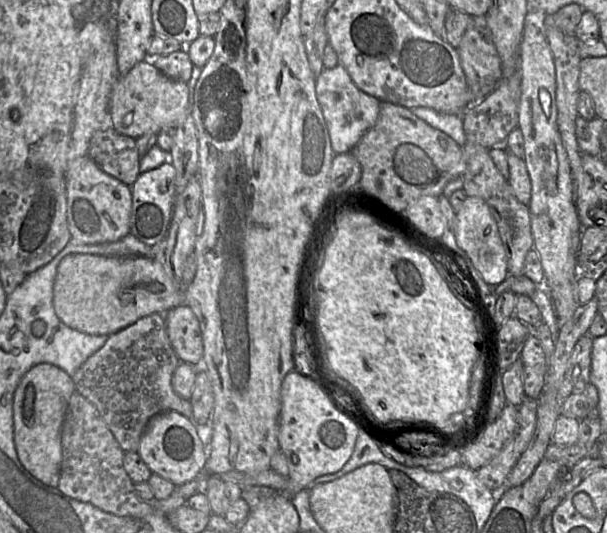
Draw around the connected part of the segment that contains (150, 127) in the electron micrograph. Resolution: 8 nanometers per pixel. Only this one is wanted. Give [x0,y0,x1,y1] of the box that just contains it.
[110,59,191,139]

